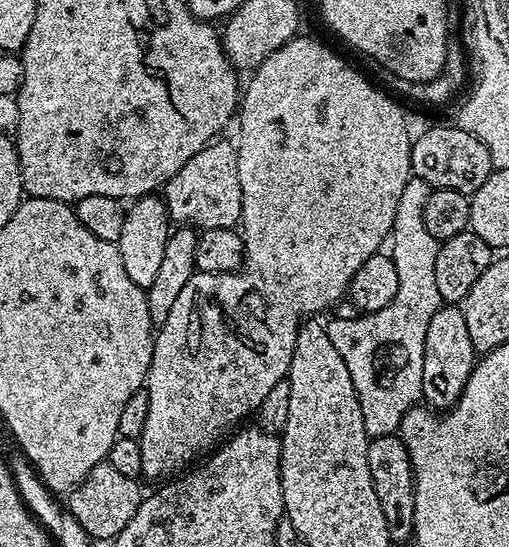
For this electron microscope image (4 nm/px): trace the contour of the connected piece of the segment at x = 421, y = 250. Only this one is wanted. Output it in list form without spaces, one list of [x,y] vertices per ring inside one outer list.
[[[417,178],[405,185],[401,198],[397,200],[397,213],[393,216],[393,225],[389,236],[389,254],[393,264],[397,267],[398,284],[396,296],[385,309],[377,309],[360,313],[355,320],[341,320],[332,318],[332,323],[326,324],[329,340],[349,369],[353,379],[353,388],[356,389],[360,399],[361,414],[365,421],[365,433],[371,439],[382,435],[393,435],[396,431],[391,427],[395,423],[398,427],[410,407],[416,406],[423,399],[421,389],[421,369],[425,361],[425,333],[429,330],[429,321],[433,321],[433,313],[444,306],[441,293],[437,293],[437,280],[433,273],[437,261],[437,249],[440,240],[435,239],[425,229],[425,201],[429,201],[432,188],[425,181]]]

